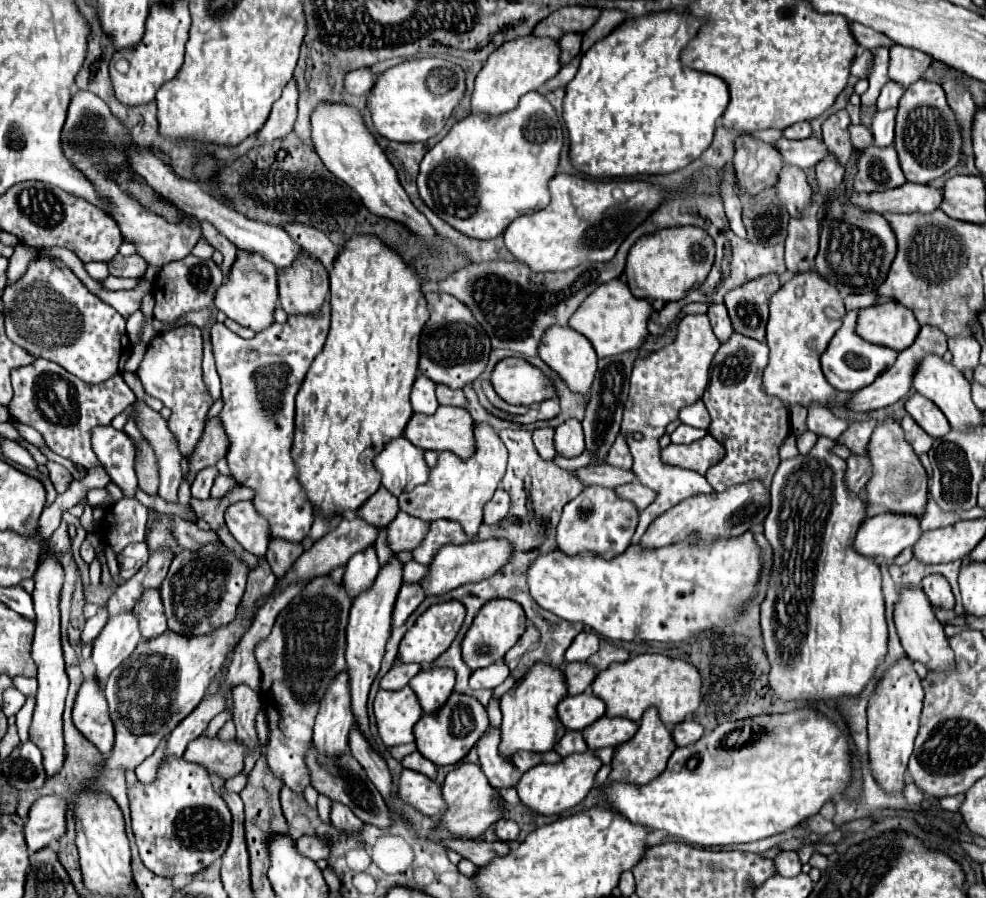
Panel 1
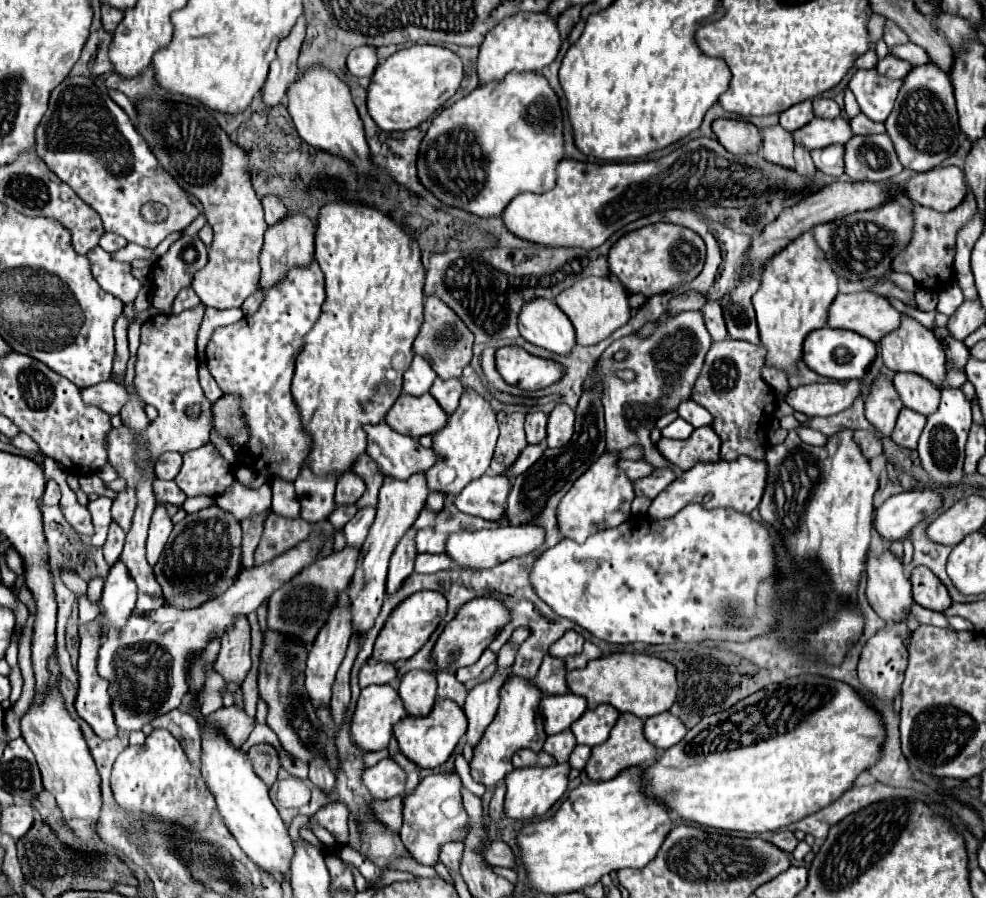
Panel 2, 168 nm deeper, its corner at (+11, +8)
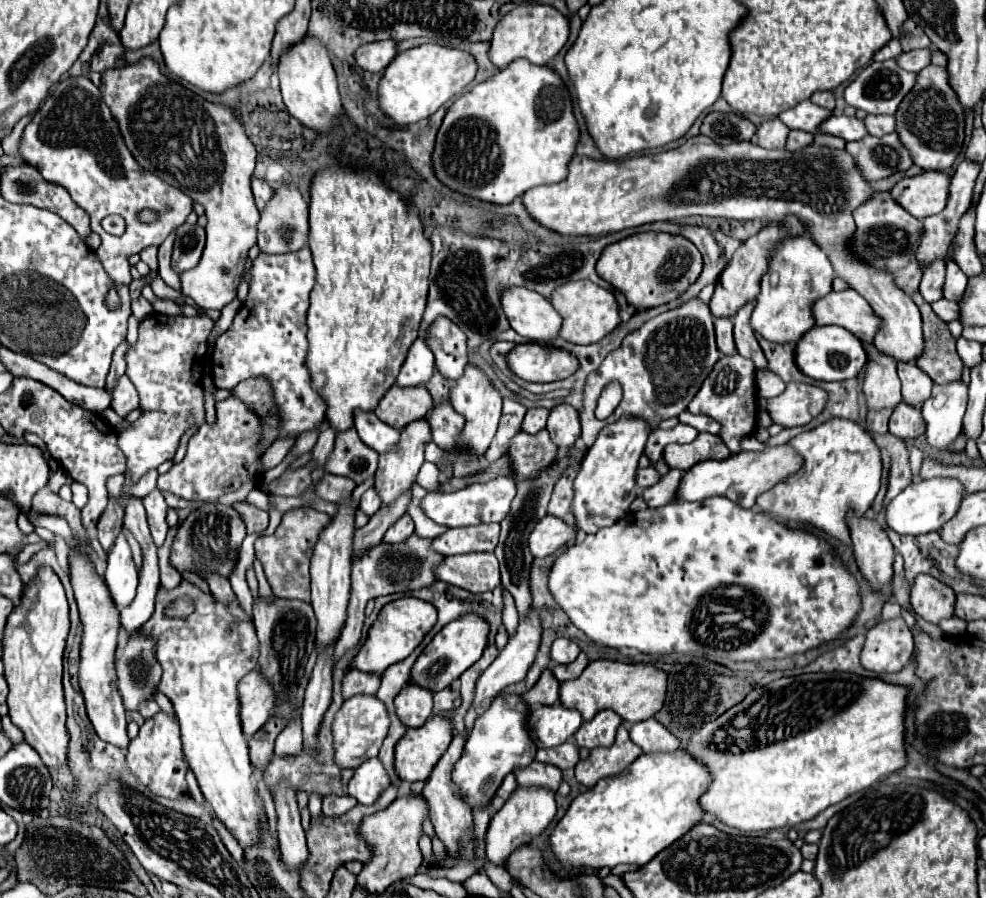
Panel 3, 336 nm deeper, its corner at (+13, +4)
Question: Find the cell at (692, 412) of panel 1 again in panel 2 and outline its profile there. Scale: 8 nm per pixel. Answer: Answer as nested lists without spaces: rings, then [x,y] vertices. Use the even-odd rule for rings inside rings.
[[[692,399],[680,403],[680,407],[678,407],[678,415],[680,415],[682,419],[686,419],[688,423],[692,423],[694,427],[710,425],[710,423],[712,423],[712,415],[710,415],[704,407],[696,405]]]

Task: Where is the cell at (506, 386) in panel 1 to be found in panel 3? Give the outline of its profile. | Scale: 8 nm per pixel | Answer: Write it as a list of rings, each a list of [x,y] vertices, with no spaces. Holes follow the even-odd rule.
[[[540,343],[516,345],[508,355],[508,363],[518,377],[534,383],[566,379],[578,369],[578,359],[572,353]]]

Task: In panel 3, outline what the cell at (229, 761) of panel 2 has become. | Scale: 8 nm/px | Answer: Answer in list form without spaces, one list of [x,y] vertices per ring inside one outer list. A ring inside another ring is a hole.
[[[188,581],[174,589],[158,587],[154,615],[140,627],[144,637],[154,641],[154,655],[162,667],[158,689],[172,701],[180,721],[184,755],[194,771],[206,803],[214,815],[232,831],[242,847],[258,839],[262,799],[256,789],[254,767],[248,757],[248,743],[240,725],[238,683],[258,665],[260,643],[248,615],[238,599],[220,603],[214,595],[202,593]],[[176,597],[192,597],[196,611],[184,619],[166,619],[164,607]]]

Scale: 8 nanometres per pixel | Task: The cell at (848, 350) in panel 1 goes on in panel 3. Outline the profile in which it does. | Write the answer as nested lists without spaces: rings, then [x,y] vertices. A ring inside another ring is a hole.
[[[814,325],[802,339],[796,343],[796,365],[798,369],[816,381],[844,381],[860,373],[866,363],[866,351],[862,341],[858,341],[850,331],[842,327],[818,327]]]

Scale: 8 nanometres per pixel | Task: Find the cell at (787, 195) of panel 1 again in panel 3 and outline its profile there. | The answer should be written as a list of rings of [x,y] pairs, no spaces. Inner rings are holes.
[[[768,119],[762,125],[758,125],[756,141],[760,147],[766,147],[766,149],[784,149],[786,135],[788,135],[788,129],[778,119]]]

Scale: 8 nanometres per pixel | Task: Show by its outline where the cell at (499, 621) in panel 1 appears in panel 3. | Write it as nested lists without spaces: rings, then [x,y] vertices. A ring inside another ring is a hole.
[[[466,615],[466,619],[456,619],[454,623],[448,623],[442,631],[434,635],[434,639],[424,647],[424,651],[412,665],[410,681],[432,693],[450,687],[452,681],[456,681],[468,667],[472,667],[482,657],[482,651],[488,643],[488,629],[490,627],[486,627],[486,623],[478,619],[478,615]]]

